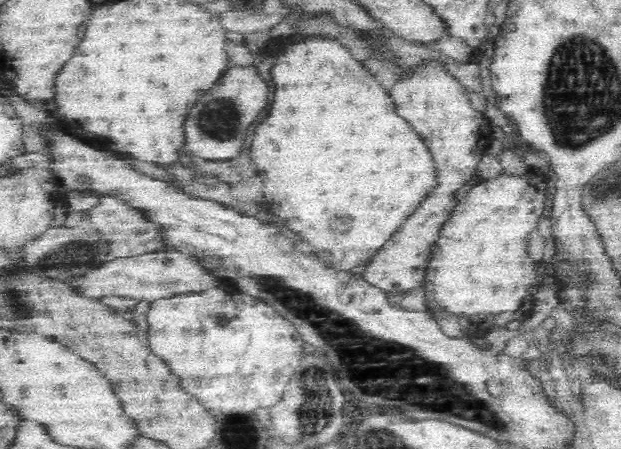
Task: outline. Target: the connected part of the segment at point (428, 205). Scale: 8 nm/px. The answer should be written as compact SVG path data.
M431 62L427 68L410 71L399 78L389 91L397 116L403 118L429 148L437 172L437 186L427 194L427 198L421 200L411 218L407 218L403 226L399 226L381 250L365 264L365 270L357 270L367 283L385 293L407 294L427 284L425 276L433 246L439 240L443 224L453 216L457 206L457 190L473 178L485 150L498 134L485 115L471 106L465 90L436 62Z

